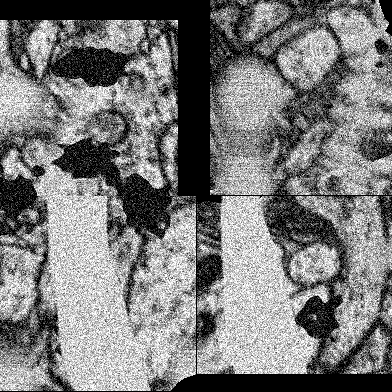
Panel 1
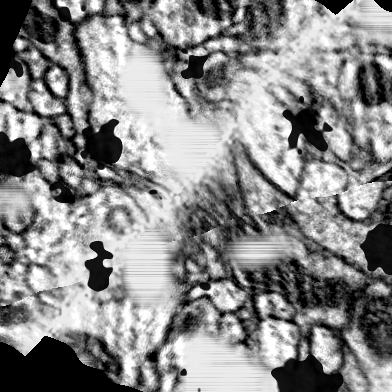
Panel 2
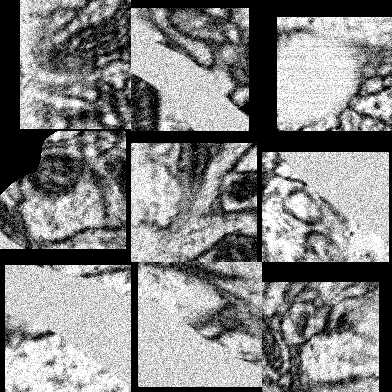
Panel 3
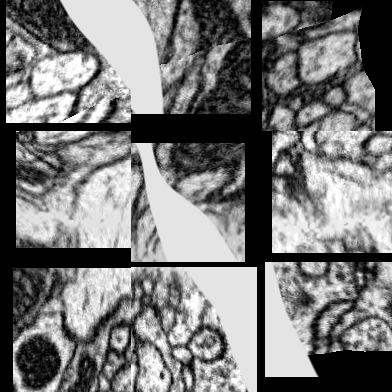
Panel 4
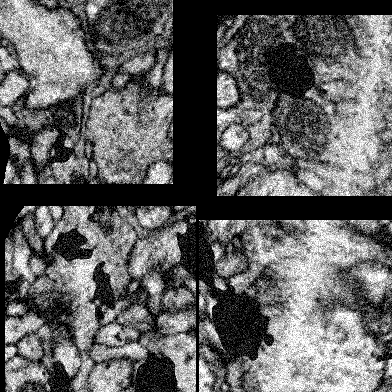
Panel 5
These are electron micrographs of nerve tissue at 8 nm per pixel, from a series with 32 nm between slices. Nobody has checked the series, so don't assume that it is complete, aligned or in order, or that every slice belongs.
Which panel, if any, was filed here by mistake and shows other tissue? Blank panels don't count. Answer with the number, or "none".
5

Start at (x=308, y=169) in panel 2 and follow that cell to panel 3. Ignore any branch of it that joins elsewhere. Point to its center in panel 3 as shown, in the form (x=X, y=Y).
(x=162, y=195)

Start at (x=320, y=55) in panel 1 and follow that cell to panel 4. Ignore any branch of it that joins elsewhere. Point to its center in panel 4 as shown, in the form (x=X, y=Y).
(x=323, y=60)

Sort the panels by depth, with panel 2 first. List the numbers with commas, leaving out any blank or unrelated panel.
2, 4, 1, 3

